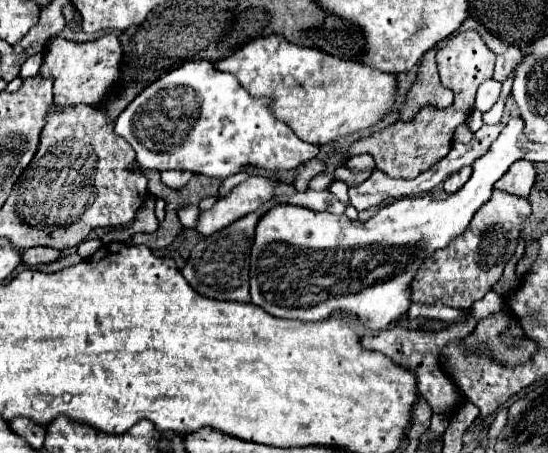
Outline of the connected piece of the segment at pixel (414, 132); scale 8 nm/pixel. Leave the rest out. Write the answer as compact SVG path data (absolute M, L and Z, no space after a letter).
M474 30L460 32L452 36L450 40L444 42L444 46L436 54L438 62L438 72L442 86L454 92L454 102L448 108L438 108L438 106L424 106L412 120L396 120L394 124L376 130L374 134L360 138L348 146L344 152L346 158L360 156L360 154L370 154L376 162L376 168L386 172L390 178L416 178L418 174L430 170L436 162L448 156L452 150L452 140L454 132L460 124L464 124L474 110L474 98L476 90L482 82L492 78L494 72L494 54L486 48L482 38Z

